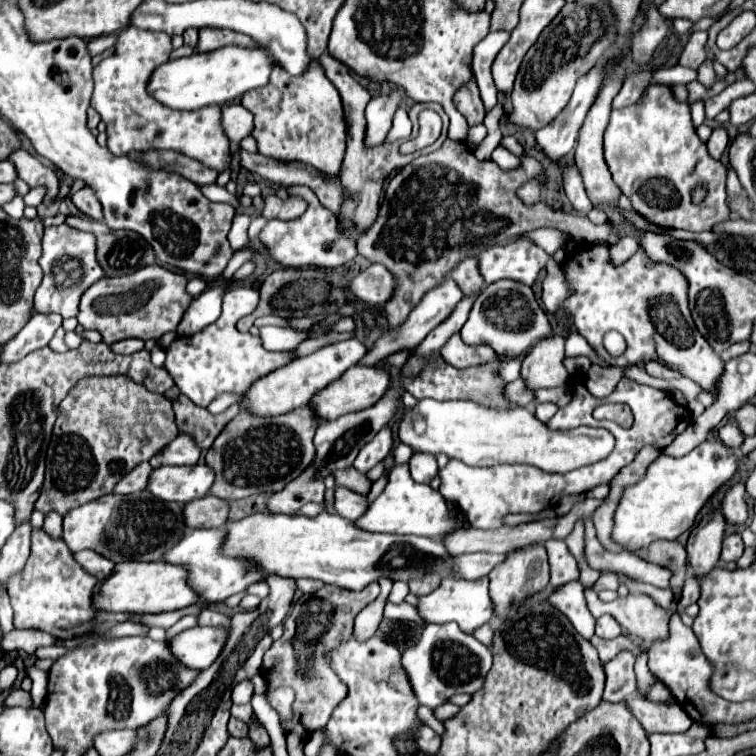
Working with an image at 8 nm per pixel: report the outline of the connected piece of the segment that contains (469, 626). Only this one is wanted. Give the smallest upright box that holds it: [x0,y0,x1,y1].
[417,577,493,635]

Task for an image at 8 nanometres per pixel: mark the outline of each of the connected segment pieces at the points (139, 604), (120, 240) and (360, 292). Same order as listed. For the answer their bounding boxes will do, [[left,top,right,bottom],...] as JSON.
[[95,561,199,613],[67,217,155,275],[349,265,395,305]]

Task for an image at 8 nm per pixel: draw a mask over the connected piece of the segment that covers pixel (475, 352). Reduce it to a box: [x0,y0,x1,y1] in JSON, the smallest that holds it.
[441,335,501,369]

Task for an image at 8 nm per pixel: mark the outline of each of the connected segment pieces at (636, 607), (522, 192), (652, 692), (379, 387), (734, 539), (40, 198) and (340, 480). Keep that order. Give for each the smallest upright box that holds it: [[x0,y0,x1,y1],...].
[[585,591,669,641],[517,181,541,203],[645,681,673,703],[313,365,391,421],[721,535,745,561],[23,187,47,207],[333,466,371,495]]

